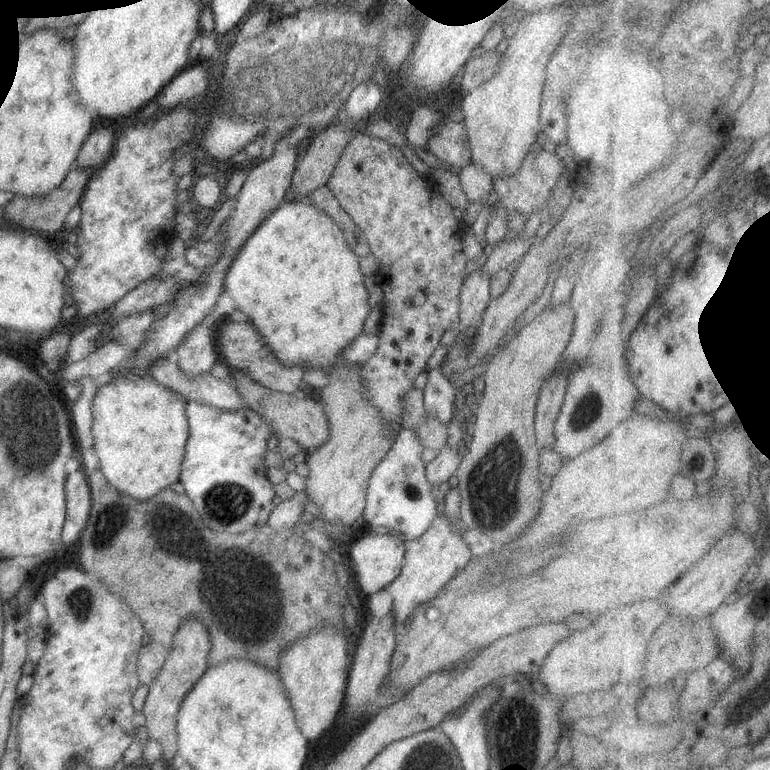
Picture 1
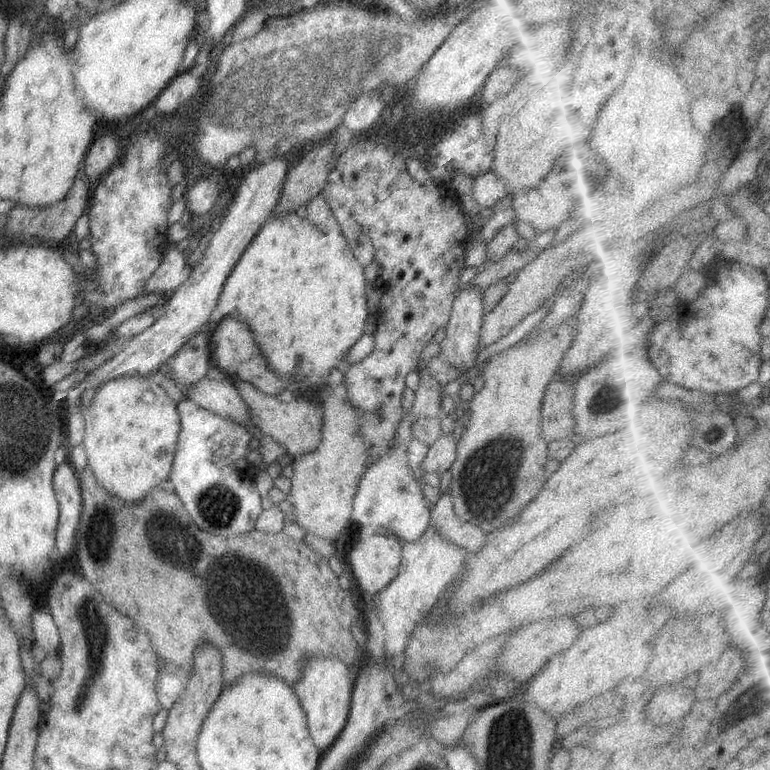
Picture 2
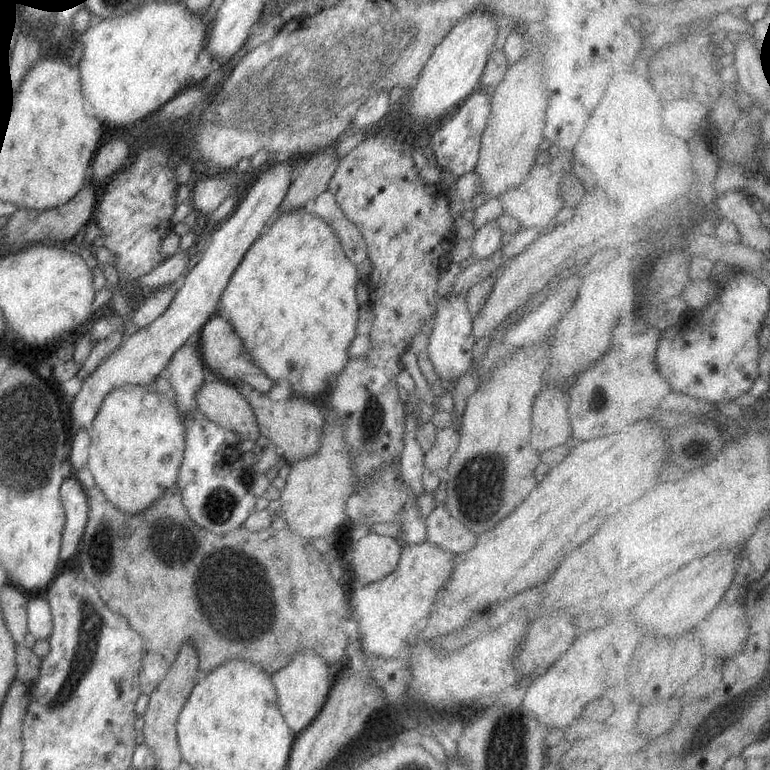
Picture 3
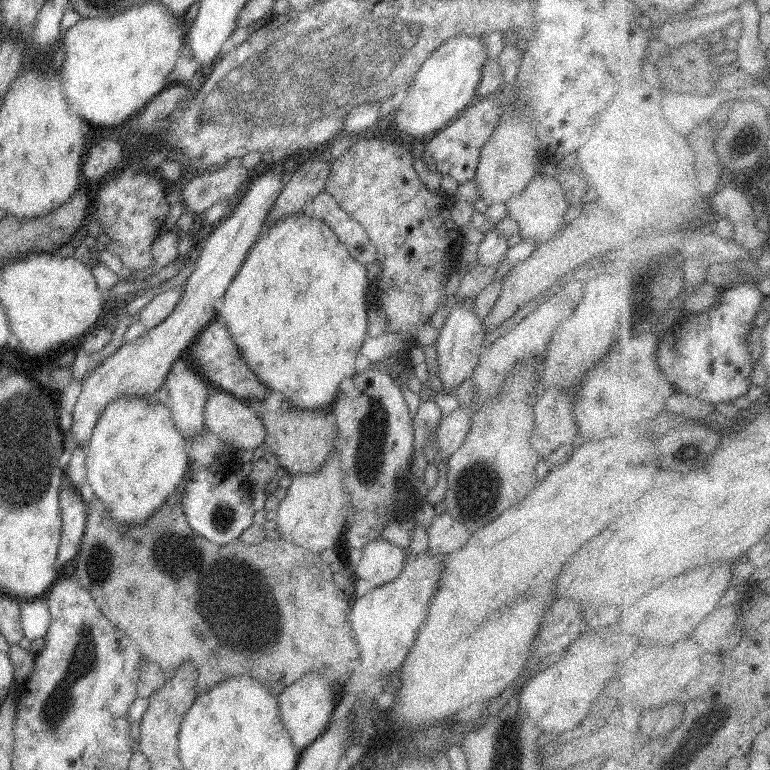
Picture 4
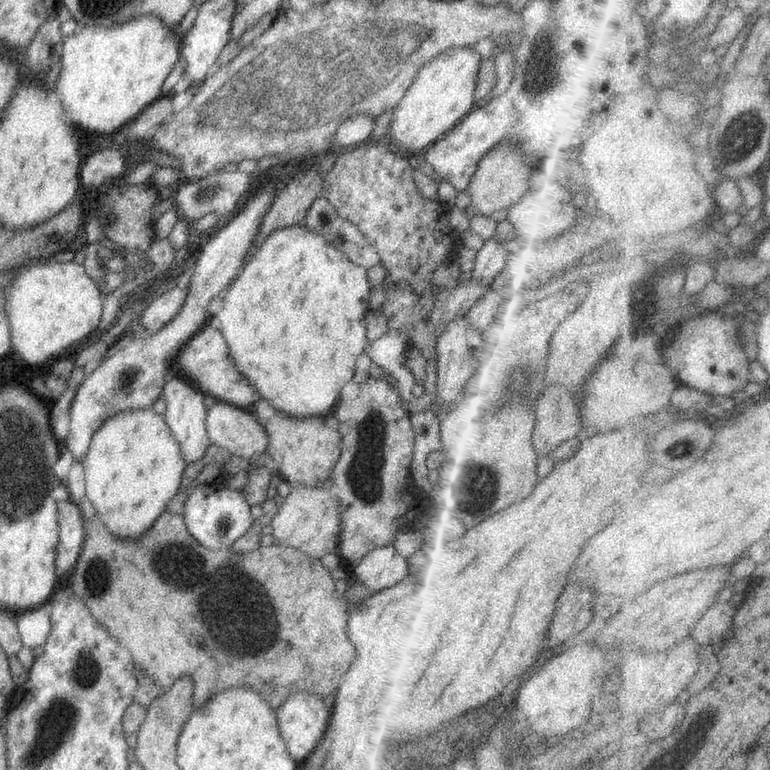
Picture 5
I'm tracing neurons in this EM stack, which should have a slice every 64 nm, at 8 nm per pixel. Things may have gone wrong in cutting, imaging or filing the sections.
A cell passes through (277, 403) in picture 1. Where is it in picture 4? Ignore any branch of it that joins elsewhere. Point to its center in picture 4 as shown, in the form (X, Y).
(302, 439)

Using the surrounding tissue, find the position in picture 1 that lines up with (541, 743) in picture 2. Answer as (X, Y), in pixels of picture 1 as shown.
(544, 734)

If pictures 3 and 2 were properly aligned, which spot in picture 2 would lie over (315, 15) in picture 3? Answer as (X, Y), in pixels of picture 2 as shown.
(297, 14)

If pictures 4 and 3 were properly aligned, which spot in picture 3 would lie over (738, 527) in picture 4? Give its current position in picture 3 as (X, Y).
(733, 524)

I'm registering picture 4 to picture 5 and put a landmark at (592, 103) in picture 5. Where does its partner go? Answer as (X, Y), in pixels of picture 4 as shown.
(592, 108)

